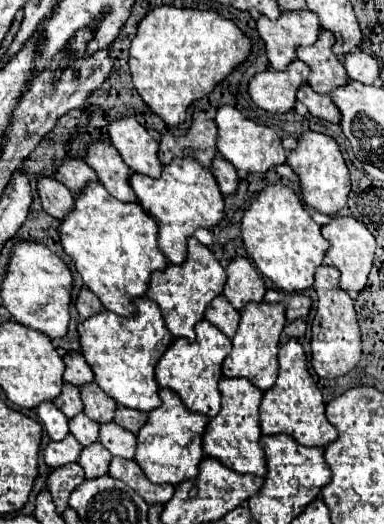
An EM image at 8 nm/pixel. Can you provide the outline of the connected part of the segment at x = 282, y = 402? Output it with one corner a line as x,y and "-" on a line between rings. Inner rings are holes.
290,338
286,344
280,346
278,362
278,380
268,392
264,392
260,404
262,434
290,434
304,446
326,446
336,440
338,432
324,416
322,394
306,370
306,354
296,338

